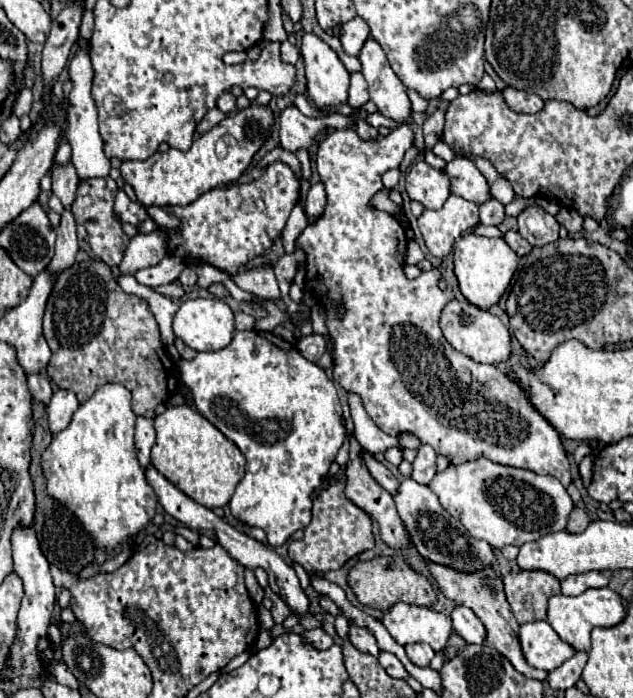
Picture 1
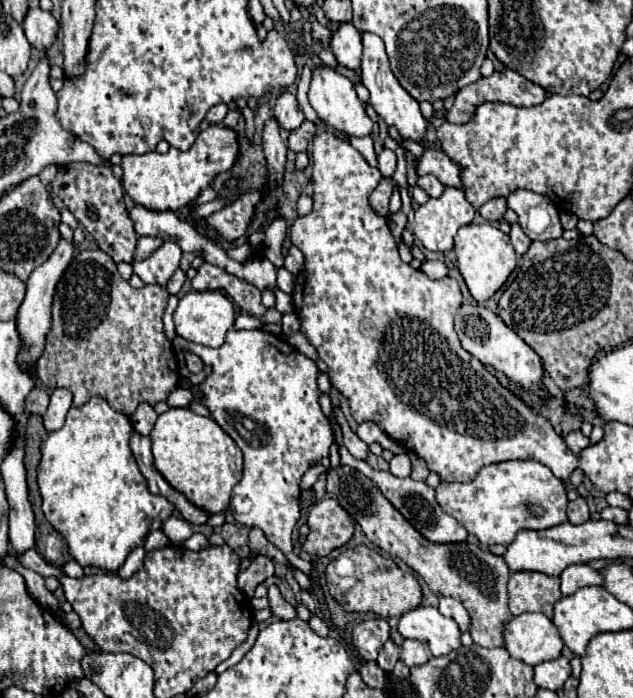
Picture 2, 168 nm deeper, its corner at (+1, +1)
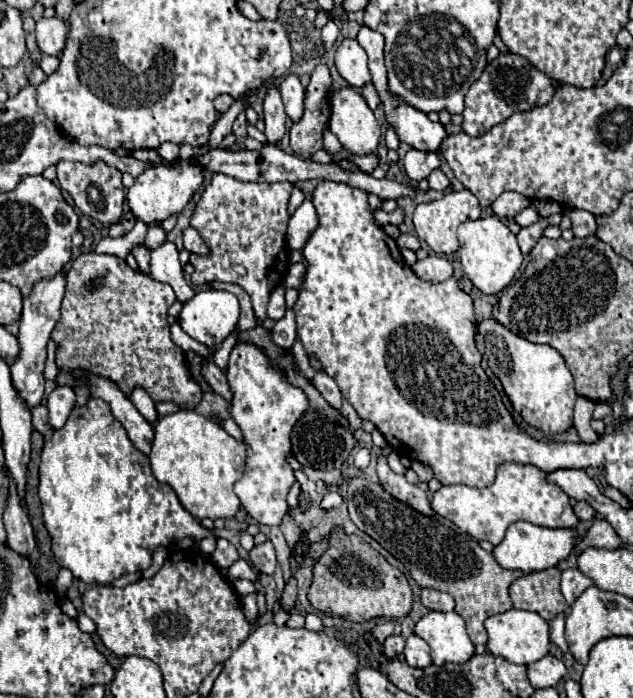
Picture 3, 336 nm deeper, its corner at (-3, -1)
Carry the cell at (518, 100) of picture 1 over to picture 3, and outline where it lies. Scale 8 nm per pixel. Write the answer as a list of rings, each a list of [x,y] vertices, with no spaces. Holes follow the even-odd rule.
[[[510,52],[500,54],[494,62],[490,62],[484,68],[482,76],[470,86],[470,90],[466,94],[466,108],[462,112],[462,118],[464,118],[462,130],[470,136],[484,134],[486,130],[504,122],[512,114],[536,108],[540,92],[544,92],[544,90],[552,92],[554,88],[558,88],[558,86],[546,74],[542,74],[540,70],[530,66],[530,62],[526,58],[510,54]]]

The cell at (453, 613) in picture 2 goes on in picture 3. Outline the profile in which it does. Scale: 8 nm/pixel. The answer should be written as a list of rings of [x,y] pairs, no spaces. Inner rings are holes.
[[[424,588],[422,590],[422,604],[430,610],[438,612],[452,612],[454,610],[454,598],[446,592],[438,592],[434,588]]]

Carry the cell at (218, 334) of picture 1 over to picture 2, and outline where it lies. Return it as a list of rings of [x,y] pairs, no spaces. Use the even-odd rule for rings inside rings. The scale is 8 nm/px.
[[[208,290],[208,292],[188,292],[186,296],[180,298],[180,304],[174,312],[174,324],[176,324],[176,334],[192,340],[196,344],[204,344],[204,346],[212,346],[218,348],[224,342],[226,332],[234,326],[234,304],[218,290]]]

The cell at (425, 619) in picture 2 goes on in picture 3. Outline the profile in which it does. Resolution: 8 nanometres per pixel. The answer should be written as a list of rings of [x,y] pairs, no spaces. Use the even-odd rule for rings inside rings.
[[[428,612],[414,624],[414,634],[424,638],[432,650],[432,662],[466,662],[474,654],[464,620],[456,612]]]

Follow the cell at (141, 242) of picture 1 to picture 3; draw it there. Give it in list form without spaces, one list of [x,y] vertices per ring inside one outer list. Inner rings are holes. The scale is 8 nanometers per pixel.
[[[152,224],[152,226],[150,226],[150,230],[148,230],[148,234],[146,234],[144,246],[146,246],[148,250],[154,250],[154,248],[162,246],[164,242],[166,242],[166,232],[162,230],[162,226],[160,226],[160,224]]]

